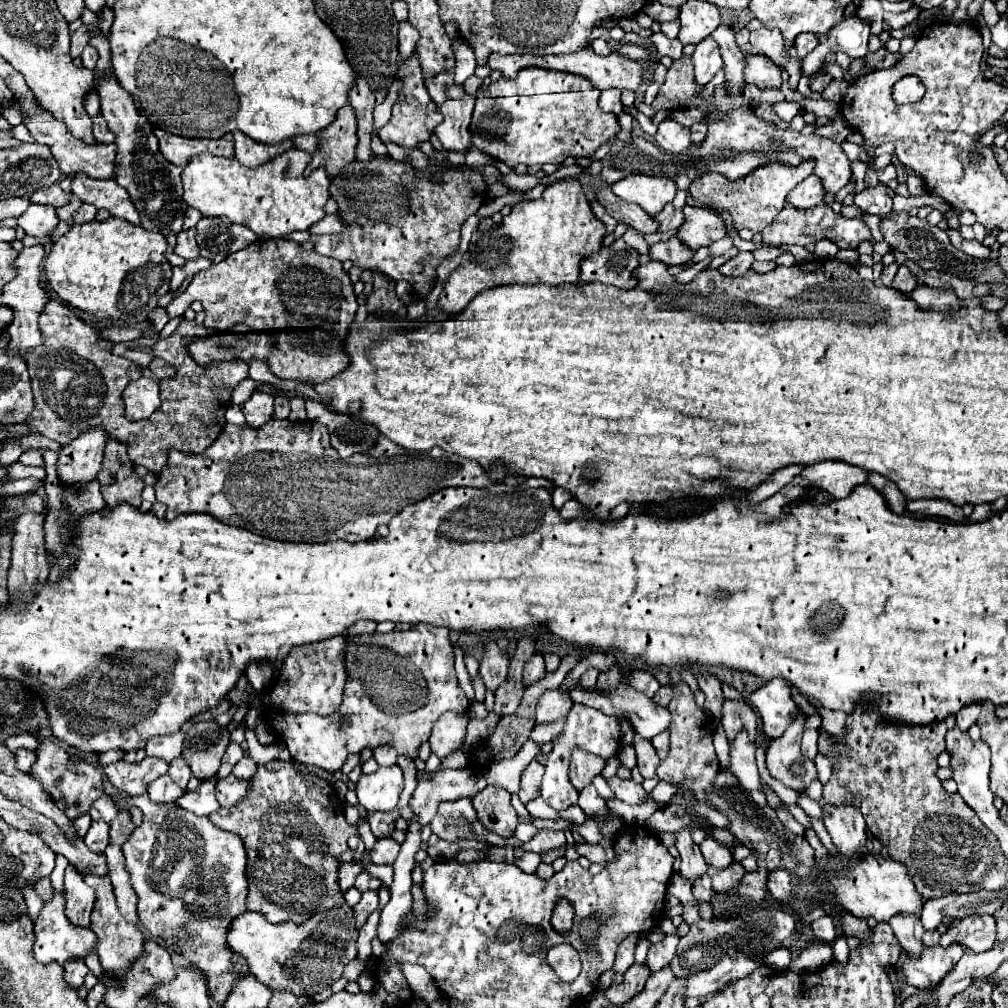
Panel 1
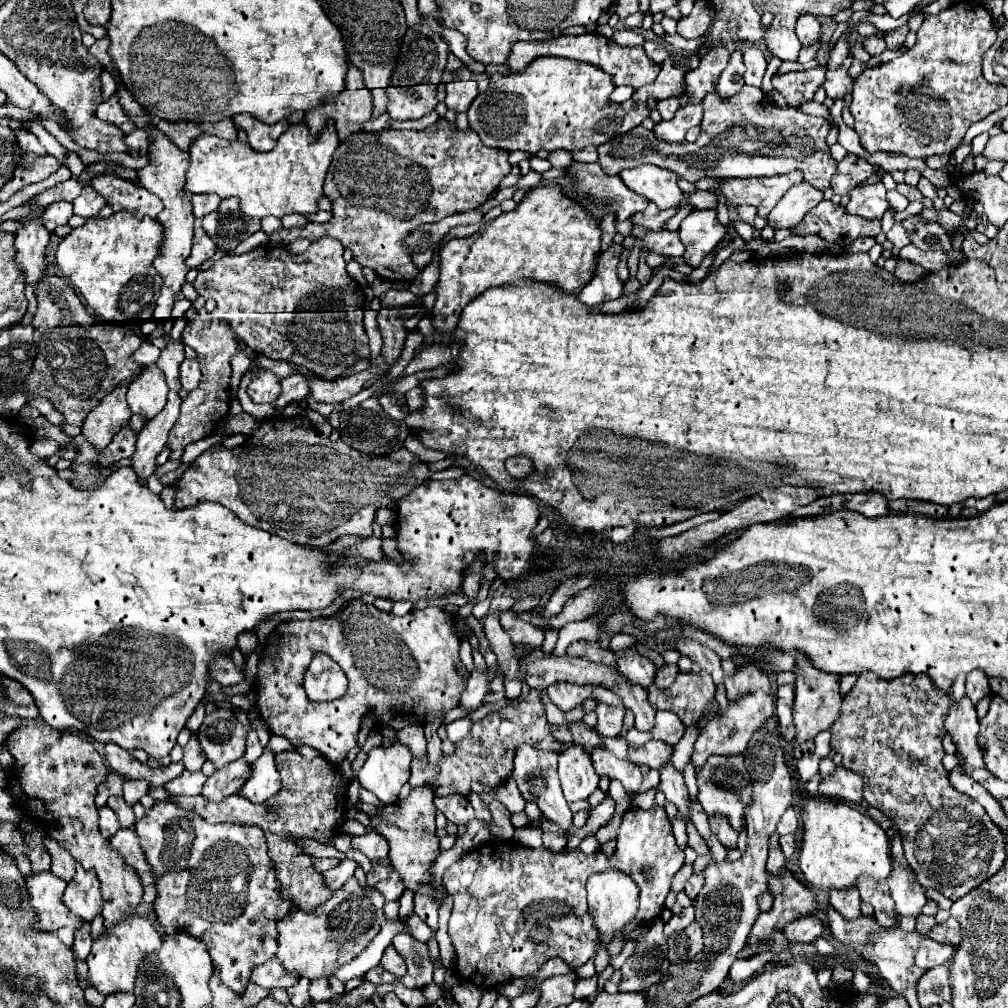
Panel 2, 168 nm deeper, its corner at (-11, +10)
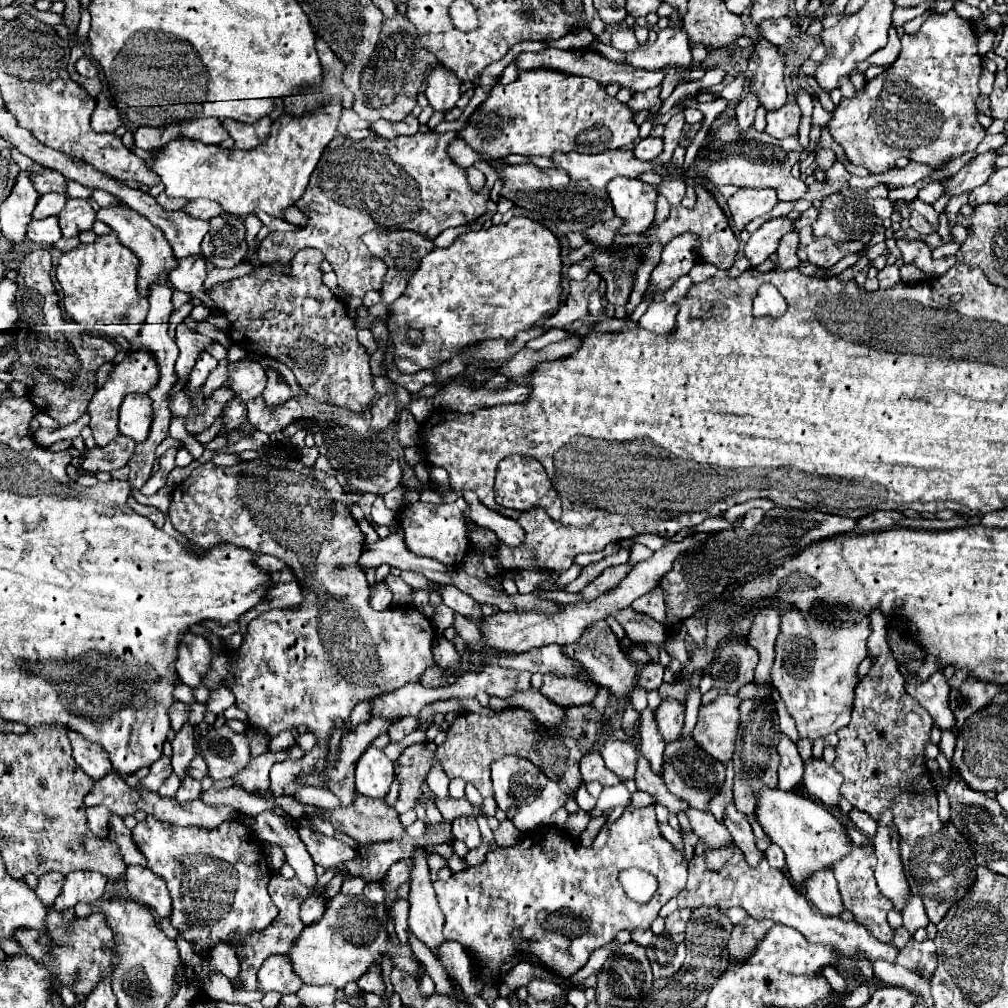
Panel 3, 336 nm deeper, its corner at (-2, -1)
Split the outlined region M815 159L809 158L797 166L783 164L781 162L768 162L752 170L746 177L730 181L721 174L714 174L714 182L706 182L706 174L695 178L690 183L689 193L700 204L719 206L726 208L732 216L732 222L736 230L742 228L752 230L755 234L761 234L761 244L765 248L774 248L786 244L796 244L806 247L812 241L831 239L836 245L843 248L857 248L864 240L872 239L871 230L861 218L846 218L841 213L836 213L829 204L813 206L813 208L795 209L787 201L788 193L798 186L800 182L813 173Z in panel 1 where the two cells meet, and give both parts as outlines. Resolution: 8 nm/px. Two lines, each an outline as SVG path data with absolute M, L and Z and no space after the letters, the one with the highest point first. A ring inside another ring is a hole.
M809 158L797 166L778 161L768 162L752 170L746 177L734 181L730 181L721 174L714 174L714 182L706 182L706 174L703 174L703 176L695 178L690 183L689 193L700 204L726 208L732 216L732 222L736 230L745 228L752 230L754 235L761 234L762 230L772 223L781 212L784 201L787 201L788 193L807 176L810 176L814 168L815 159Z
M784 201L781 212L774 218L761 233L761 244L765 248L774 248L786 244L796 244L797 246L806 247L812 241L819 241L821 239L831 239L836 245L843 248L857 248L857 246L864 240L872 239L871 230L862 221L861 218L846 218L841 213L836 213L829 204L822 204L813 206L813 208L799 210L795 209L790 202Z

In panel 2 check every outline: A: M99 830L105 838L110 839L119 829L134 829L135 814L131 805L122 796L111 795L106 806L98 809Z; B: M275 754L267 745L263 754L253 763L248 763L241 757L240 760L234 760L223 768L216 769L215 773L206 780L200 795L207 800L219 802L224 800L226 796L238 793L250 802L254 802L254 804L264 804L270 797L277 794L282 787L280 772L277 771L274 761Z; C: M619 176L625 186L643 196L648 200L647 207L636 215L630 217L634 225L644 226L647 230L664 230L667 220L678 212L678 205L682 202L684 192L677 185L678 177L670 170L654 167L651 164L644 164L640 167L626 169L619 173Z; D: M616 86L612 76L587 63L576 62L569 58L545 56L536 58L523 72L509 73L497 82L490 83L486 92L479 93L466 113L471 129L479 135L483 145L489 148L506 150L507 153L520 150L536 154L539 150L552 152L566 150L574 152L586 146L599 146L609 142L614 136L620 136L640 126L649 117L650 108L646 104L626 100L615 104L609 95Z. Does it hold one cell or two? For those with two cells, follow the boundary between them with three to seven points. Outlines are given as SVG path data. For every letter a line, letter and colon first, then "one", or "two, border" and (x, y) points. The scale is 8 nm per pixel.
A: two, border (106, 805), (113, 810), (121, 828)
B: two, border (250, 763), (249, 776), (237, 790), (238, 792)
C: two, border (648, 202), (652, 201), (664, 210), (668, 207), (677, 207)
D: one

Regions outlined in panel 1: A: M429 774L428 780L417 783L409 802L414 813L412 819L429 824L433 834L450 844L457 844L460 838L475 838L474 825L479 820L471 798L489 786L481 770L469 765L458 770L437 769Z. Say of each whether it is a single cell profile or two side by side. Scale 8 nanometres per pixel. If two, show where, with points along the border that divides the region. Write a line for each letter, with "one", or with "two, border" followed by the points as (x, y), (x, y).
A: two, border (470, 799), (460, 797), (442, 801), (429, 823)

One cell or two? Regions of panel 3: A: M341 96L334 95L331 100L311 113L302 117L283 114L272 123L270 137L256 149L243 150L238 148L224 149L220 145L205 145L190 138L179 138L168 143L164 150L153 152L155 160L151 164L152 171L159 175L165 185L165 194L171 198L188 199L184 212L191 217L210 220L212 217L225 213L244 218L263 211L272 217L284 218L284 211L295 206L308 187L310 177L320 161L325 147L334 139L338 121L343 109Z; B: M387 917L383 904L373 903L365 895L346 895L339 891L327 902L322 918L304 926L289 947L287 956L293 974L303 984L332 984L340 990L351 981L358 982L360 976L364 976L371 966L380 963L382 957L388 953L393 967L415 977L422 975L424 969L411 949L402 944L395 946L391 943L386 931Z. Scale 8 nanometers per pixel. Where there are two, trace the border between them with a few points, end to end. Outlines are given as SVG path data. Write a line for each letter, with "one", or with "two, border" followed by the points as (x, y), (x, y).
A: two, border (188, 200), (198, 197), (206, 198), (217, 202), (223, 211)
B: one

